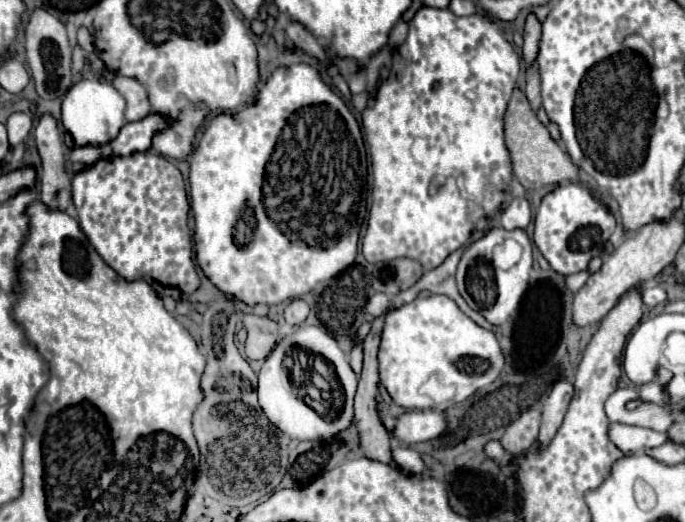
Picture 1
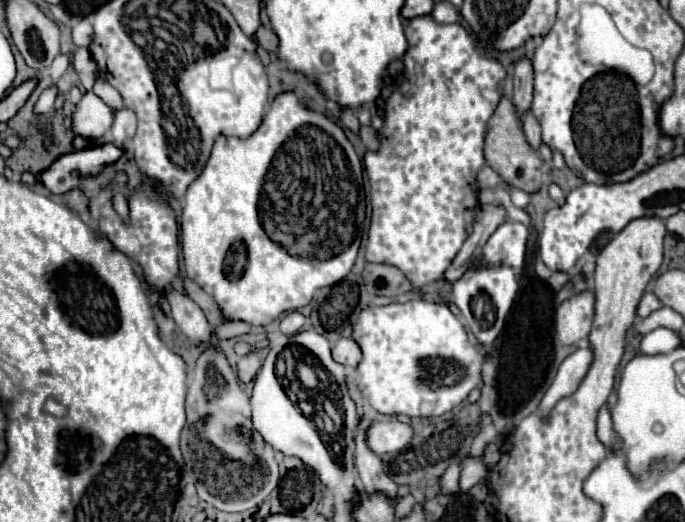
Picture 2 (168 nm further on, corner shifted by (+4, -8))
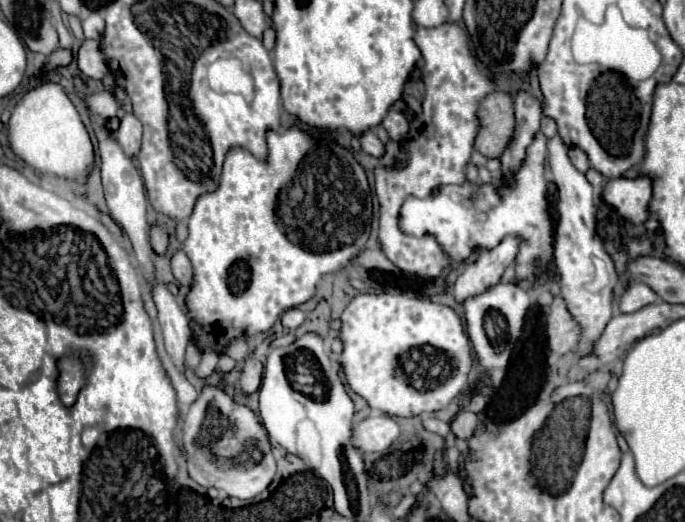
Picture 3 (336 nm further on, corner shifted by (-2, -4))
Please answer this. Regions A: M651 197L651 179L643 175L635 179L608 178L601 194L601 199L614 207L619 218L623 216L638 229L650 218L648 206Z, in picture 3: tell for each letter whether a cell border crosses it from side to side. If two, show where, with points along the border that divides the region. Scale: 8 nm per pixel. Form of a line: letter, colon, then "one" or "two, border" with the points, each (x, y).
A: one

